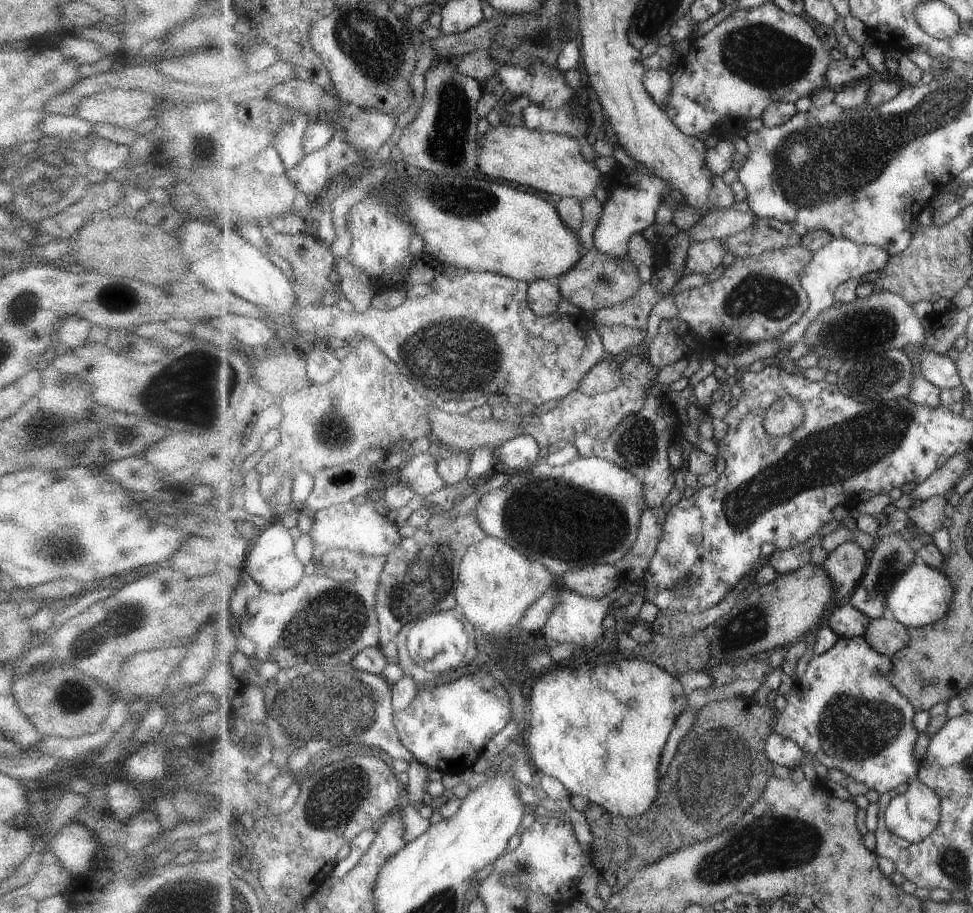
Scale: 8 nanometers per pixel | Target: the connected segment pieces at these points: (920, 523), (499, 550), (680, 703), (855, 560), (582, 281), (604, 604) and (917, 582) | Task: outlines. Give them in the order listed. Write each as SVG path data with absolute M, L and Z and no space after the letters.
M941 495L929 498L929 500L910 508L907 515L925 534L935 534L937 530L942 529L943 520L947 517L947 512L945 512L947 497Z
M487 535L463 556L457 574L457 610L491 640L506 640L519 629L529 608L553 589L555 576L541 562L530 560L503 540Z
M619 659L609 664L583 664L575 670L571 668L559 668L549 672L547 676L541 675L537 677L532 687L531 697L528 701L527 715L523 726L524 735L523 741L527 743L530 755L530 763L536 770L539 770L543 775L553 777L565 787L572 796L583 796L589 802L599 806L602 810L623 816L623 818L639 818L645 816L645 812L649 812L653 808L653 802L657 798L657 788L659 788L659 780L663 780L661 772L659 772L659 762L661 762L661 754L663 748L667 744L667 738L671 734L671 730L676 728L677 720L684 715L687 707L687 695L689 692L683 691L681 682L677 677L672 676L669 672L661 669L657 664L649 663L648 661L640 660L625 660Z
M845 542L828 554L823 566L833 578L833 588L836 589L833 604L856 591L868 569L869 555L857 542Z
M595 248L584 254L584 258L575 270L565 274L565 276L559 276L554 281L560 289L564 302L579 307L581 312L592 311L594 313L623 304L635 296L639 288L643 286L643 282L639 278L639 268L635 266L635 262L629 256L622 258L609 256L609 254Z
M559 590L561 596L561 604L557 604L557 610L553 612L553 616L549 616L549 622L545 624L545 635L552 638L556 643L569 643L576 647L581 647L581 653L588 648L595 640L606 636L605 628L602 627L603 619L609 612L609 604L613 604L619 594L609 594L601 599L591 599L575 592L567 592L567 590Z
M919 561L913 562L905 568L902 576L893 580L893 587L889 590L885 600L887 616L909 627L935 625L942 620L952 609L953 600L956 599L956 590L952 582L937 568L929 567Z

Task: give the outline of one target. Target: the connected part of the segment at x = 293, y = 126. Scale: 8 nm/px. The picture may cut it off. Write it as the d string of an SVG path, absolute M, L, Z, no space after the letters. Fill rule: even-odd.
M305 112L297 114L293 122L281 126L276 132L274 148L279 152L281 159L284 161L285 172L297 168L305 160L305 134L312 122Z

